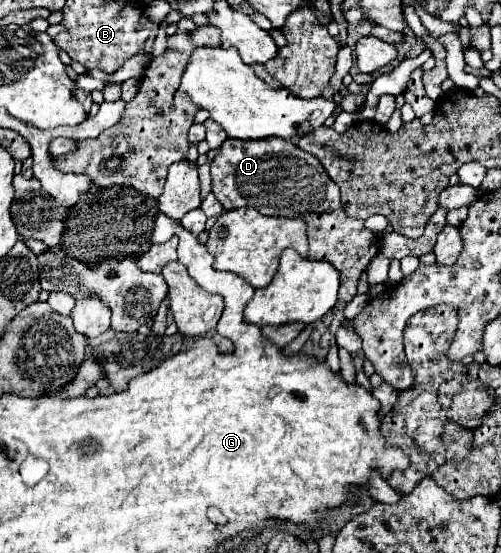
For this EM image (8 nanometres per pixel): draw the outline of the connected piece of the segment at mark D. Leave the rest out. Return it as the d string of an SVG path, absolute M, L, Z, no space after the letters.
M227 138L221 146L221 152L211 162L211 178L213 178L213 194L223 204L225 210L251 206L267 216L285 216L299 218L307 224L307 242L309 242L309 260L327 260L341 274L339 300L349 302L357 292L359 276L365 272L367 264L379 254L379 236L363 226L363 220L349 218L339 202L339 186L329 178L321 162L309 152L299 150L295 144L279 138L267 140L235 140Z

